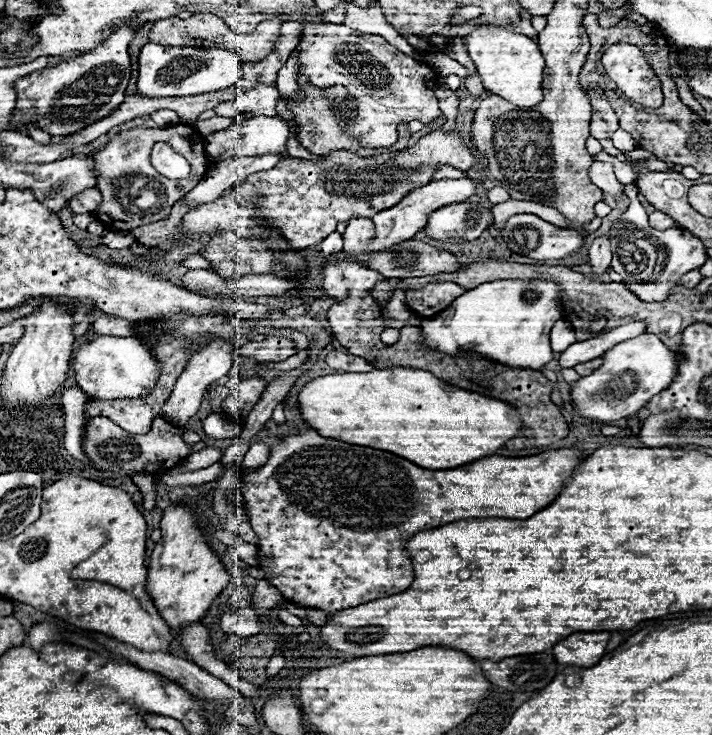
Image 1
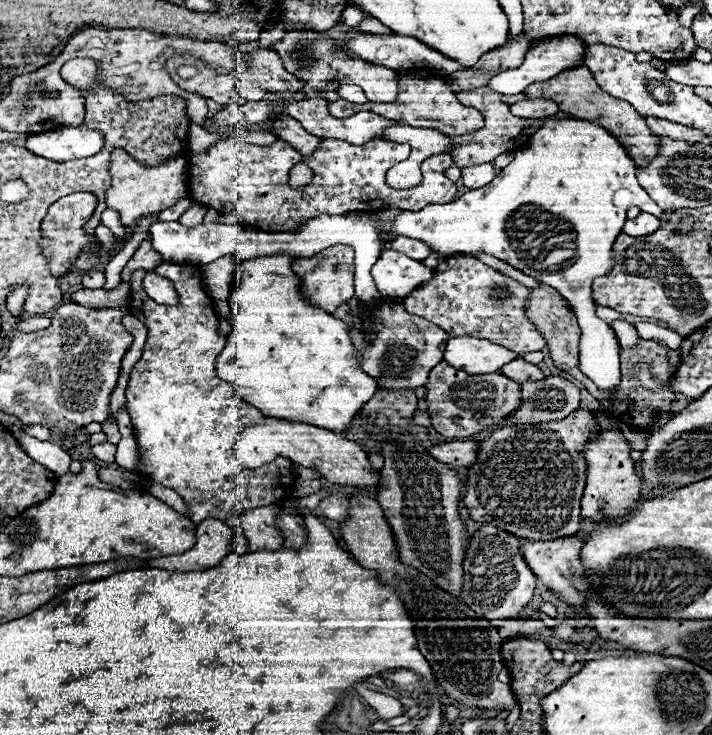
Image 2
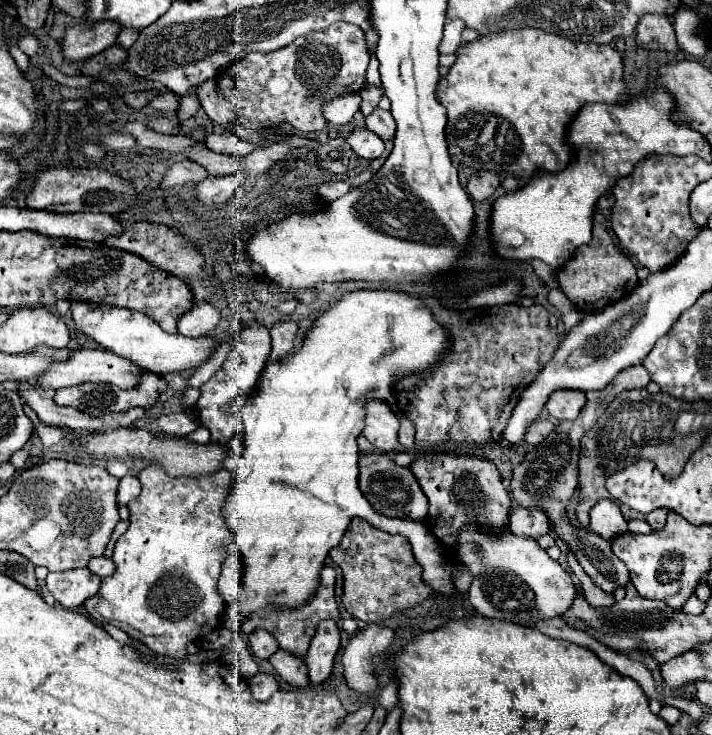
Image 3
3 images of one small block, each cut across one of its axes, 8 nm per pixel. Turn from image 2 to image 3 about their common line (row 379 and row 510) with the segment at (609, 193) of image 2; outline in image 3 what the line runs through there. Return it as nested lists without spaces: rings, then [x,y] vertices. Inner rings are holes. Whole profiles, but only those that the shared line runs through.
[[[610,498],[600,500],[600,502],[596,502],[596,506],[592,506],[590,530],[608,542],[628,530],[626,520],[622,518],[622,512],[614,500],[610,500]]]

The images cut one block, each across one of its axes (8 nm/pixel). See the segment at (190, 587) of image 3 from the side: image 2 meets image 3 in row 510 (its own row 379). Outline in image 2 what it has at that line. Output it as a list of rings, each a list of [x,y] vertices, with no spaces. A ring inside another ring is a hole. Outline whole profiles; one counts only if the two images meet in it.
[[[164,262],[152,272],[174,282],[180,302],[176,306],[156,304],[142,288],[142,278],[148,270],[140,268],[132,274],[130,314],[148,328],[144,354],[132,368],[126,388],[126,410],[142,450],[140,472],[152,482],[180,494],[192,522],[198,524],[206,518],[216,518],[238,530],[240,512],[278,504],[288,498],[290,492],[286,488],[295,482],[293,463],[278,456],[262,468],[246,470],[236,462],[234,442],[240,430],[258,424],[264,416],[258,408],[244,402],[232,384],[220,380],[216,374],[216,358],[224,350],[226,338],[220,338],[216,332],[218,318],[214,314],[214,300],[202,286],[202,270],[200,266]]]

